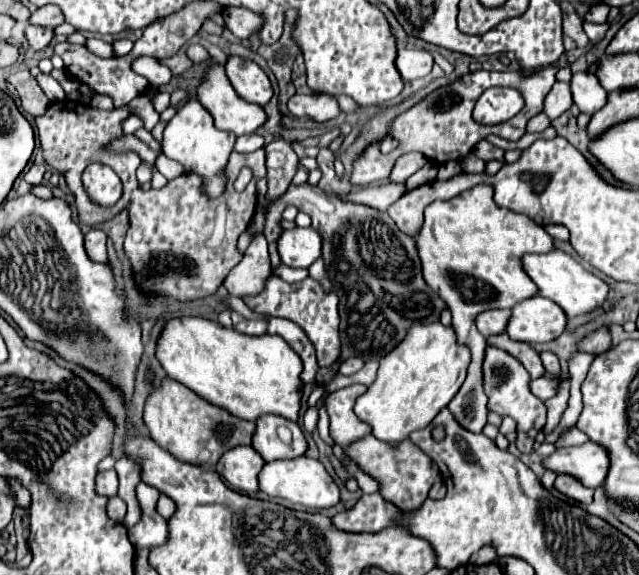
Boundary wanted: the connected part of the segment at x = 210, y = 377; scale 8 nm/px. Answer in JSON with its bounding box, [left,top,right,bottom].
[156,318,302,422]

